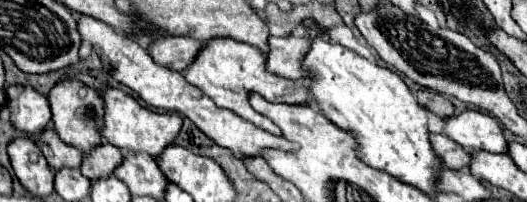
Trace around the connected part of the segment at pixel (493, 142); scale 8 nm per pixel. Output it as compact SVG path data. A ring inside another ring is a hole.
M465 110L457 116L445 118L445 132L469 152L487 150L493 154L507 154L507 140L497 120L483 112Z

